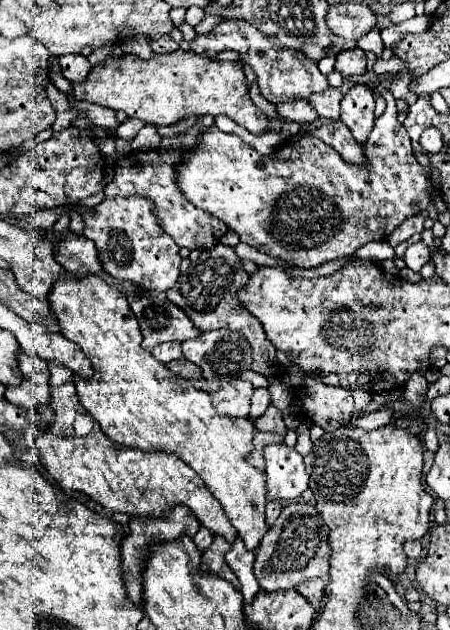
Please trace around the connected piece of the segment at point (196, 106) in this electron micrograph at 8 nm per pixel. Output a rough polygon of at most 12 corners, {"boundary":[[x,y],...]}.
{"boundary":[[176,49],[110,55],[88,101],[154,125],[228,115],[252,133],[268,117],[242,65]]}

